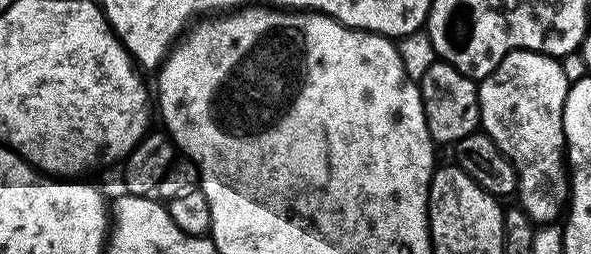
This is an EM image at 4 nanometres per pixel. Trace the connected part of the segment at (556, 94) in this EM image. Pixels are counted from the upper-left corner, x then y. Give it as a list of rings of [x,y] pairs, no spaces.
[[[538,51],[507,53],[492,75],[477,83],[480,126],[513,162],[521,195],[519,206],[537,225],[552,224],[553,218],[566,210],[571,194],[563,133],[563,105],[569,84],[560,62]]]

